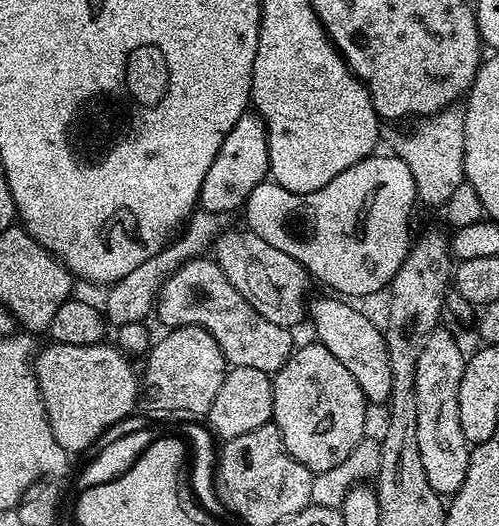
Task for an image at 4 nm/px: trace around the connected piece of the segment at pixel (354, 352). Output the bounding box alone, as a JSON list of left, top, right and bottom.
[308,297,392,404]

